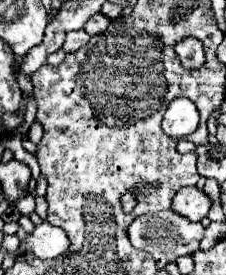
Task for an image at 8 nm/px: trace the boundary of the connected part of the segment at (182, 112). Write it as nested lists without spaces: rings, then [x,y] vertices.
[[[178,98],[168,106],[162,128],[172,138],[184,138],[196,132],[198,124],[200,124],[200,112],[194,108],[194,104],[188,98]]]

